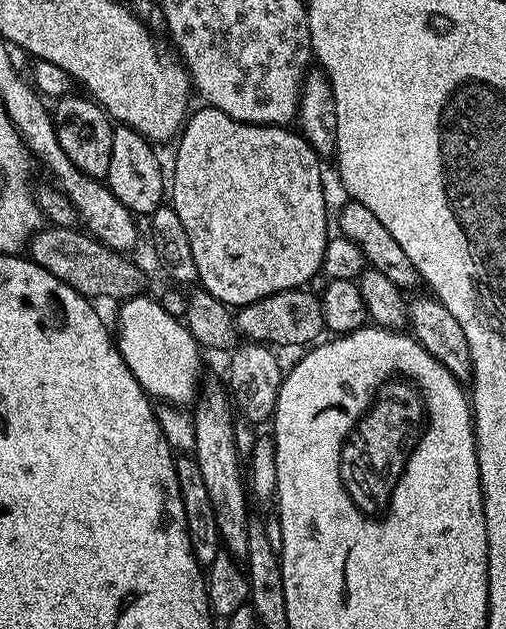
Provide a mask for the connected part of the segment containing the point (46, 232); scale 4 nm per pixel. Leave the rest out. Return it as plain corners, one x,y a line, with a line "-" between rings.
42,227
34,234
28,244
28,255
34,264
50,271
62,283
74,287
84,297
109,297
115,303
123,303
130,297
141,296
144,289
144,273
125,254
106,247
91,233
79,228

